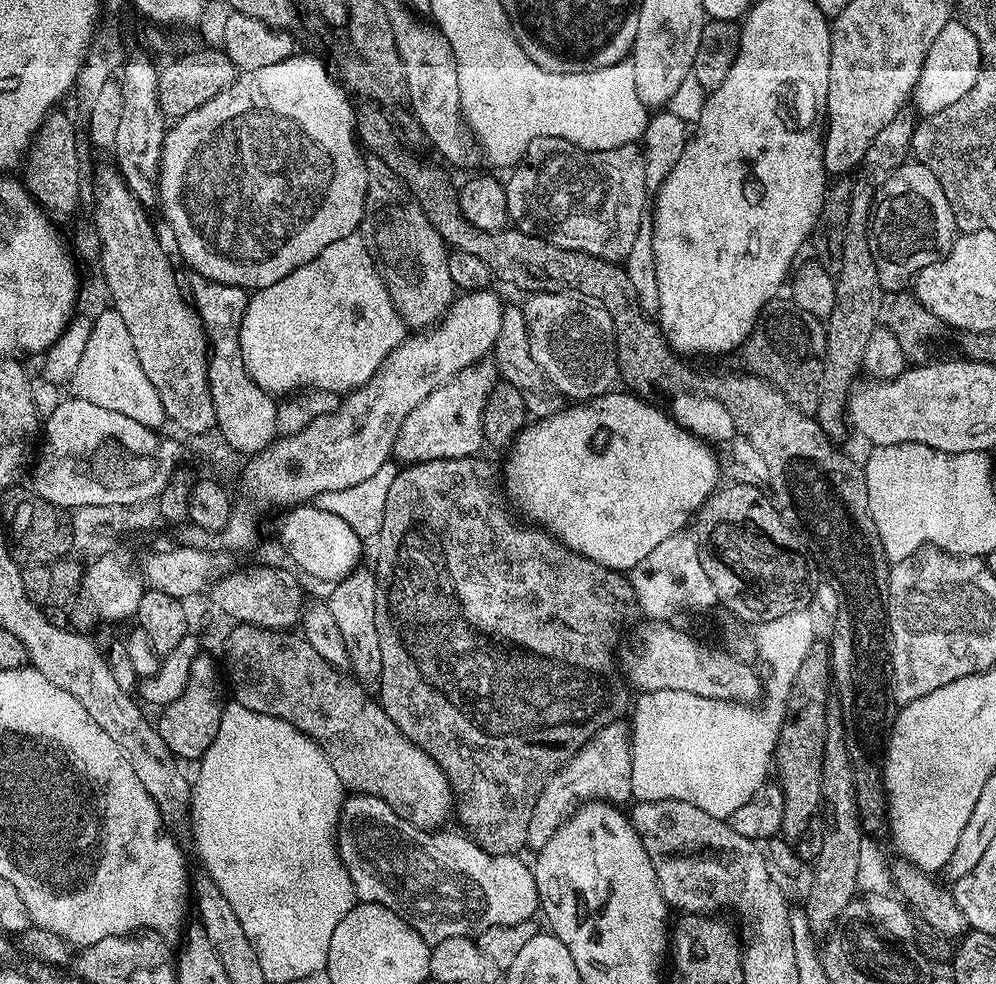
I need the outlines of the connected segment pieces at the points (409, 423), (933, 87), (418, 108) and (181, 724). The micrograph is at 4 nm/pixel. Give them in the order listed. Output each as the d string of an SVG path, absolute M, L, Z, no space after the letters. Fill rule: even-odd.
M485 358L466 366L454 378L438 386L438 390L422 398L422 402L406 414L392 447L393 457L407 466L442 458L477 455L484 444L484 403L497 382L497 367L491 359Z
M949 19L926 54L916 88L910 97L911 103L916 103L921 117L938 114L938 110L946 110L946 106L954 106L954 102L964 97L972 89L979 73L980 47L974 34L970 34L970 30L959 19Z
M392 8L388 13L394 42L398 46L398 54L402 58L402 66L406 70L406 86L408 87L407 107L412 107L412 116L420 123L428 140L452 164L464 164L472 156L474 137L467 124L464 113L460 110L458 94L458 66L450 46L443 34L431 23L423 24L414 13L404 8Z
M199 654L190 665L189 681L186 682L185 690L159 713L161 716L160 720L158 719L158 727L162 734L162 742L170 746L177 760L198 762L218 734L218 726L224 717L225 707L226 684L222 679L217 657L215 660L212 656Z

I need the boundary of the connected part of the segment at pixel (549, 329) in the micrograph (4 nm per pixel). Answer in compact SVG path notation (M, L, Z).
M568 290L537 292L525 300L522 309L530 354L561 397L569 396L572 402L592 400L617 383L616 332L605 308Z

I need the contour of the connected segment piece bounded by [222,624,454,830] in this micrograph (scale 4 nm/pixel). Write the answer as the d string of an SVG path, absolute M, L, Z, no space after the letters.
M236 624L233 629L224 640L222 668L235 703L246 706L246 710L290 722L290 726L306 733L324 751L330 766L334 766L334 774L338 774L349 793L373 796L386 802L398 818L410 822L415 828L440 830L447 825L444 823L448 819L453 819L452 787L446 774L430 754L423 752L413 740L402 734L402 730L398 730L398 726L394 726L394 722L390 722L379 703L364 693L367 692L365 685L326 662L303 635L288 630L259 628L253 624Z

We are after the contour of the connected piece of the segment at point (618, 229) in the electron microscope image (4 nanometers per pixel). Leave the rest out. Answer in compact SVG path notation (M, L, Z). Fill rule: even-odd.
M534 138L526 150L526 154L521 158L519 164L511 169L512 177L506 180L504 193L506 194L506 206L508 207L508 219L519 231L529 232L532 236L551 238L561 248L568 248L571 252L588 252L592 256L597 256L603 260L613 262L623 261L624 257L630 254L630 246L634 246L634 238L638 238L638 230L642 219L646 214L646 204L644 208L644 195L647 195L646 170L644 169L644 154L636 144L618 146L614 150L602 150L601 152L587 152L584 148L574 146L562 138Z

